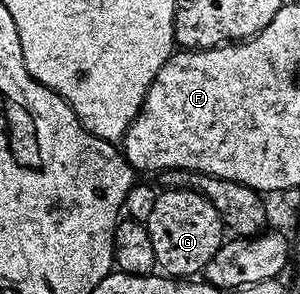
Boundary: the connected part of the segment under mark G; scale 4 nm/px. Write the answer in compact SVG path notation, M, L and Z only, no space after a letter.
M168 188L157 193L155 205L145 222L148 238L152 238L152 250L156 253L156 265L171 278L194 278L205 269L206 263L224 243L224 225L216 206L207 196L201 196L190 188Z

